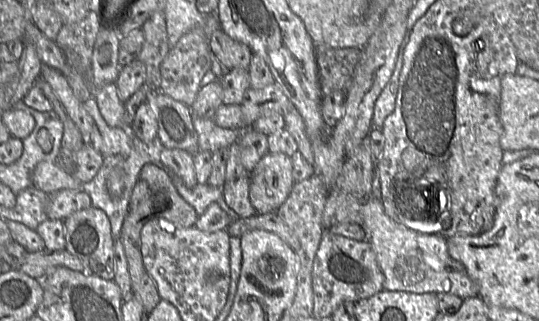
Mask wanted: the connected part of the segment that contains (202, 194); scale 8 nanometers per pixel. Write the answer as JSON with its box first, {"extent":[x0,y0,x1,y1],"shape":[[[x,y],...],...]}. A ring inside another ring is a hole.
{"extent":[173,177,238,220],"shape":[[[173,177],[173,181],[180,195],[195,209],[199,216],[203,215],[212,203],[215,203],[219,204],[234,220],[238,219],[235,213],[224,202],[222,187],[196,184],[193,188],[188,188],[178,177]]]}

